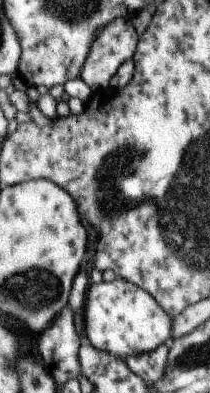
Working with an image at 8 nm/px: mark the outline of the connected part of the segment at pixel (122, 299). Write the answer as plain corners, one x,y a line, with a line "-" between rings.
122,278
90,283
85,293
82,317
83,340
98,351
122,359
127,355
148,353
169,342
171,319
147,291

